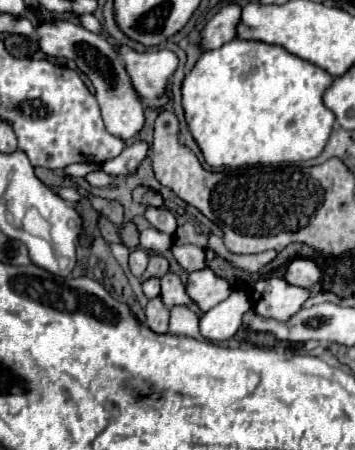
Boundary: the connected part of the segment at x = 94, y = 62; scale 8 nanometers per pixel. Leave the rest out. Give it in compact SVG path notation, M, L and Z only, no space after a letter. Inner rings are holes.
M53 20L53 22L41 22L35 30L37 34L37 44L39 50L57 56L57 58L67 58L73 60L83 74L89 76L93 88L95 88L95 98L101 108L101 116L105 122L105 128L123 140L135 138L141 128L145 126L145 106L139 100L131 78L127 76L127 68L123 68L123 62L119 60L117 50L99 34L93 34L85 30L81 24L73 24L69 20Z

